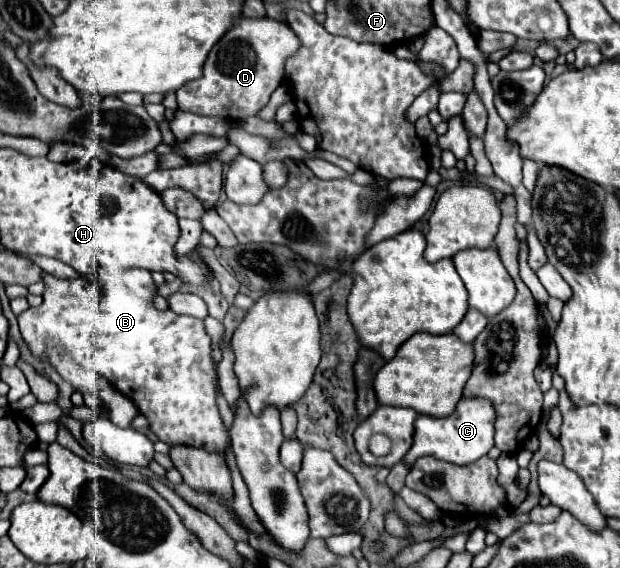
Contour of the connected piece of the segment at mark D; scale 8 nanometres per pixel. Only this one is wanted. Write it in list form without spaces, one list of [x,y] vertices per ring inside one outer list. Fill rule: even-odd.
[[[234,17],[232,27],[208,53],[202,67],[202,77],[182,85],[176,91],[178,109],[196,115],[216,115],[232,121],[258,115],[274,89],[284,81],[284,61],[296,51],[296,47],[298,37],[282,21],[270,17]]]

